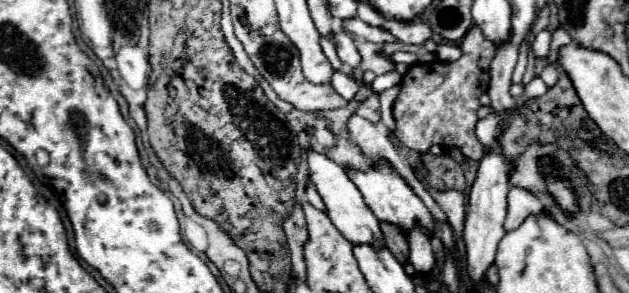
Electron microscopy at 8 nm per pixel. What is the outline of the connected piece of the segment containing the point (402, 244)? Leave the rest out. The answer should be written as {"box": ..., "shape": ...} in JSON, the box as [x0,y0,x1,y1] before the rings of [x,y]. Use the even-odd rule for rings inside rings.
{"box":[381,223,409,263],"shape":[[[381,223],[381,231],[383,231],[383,239],[387,249],[395,255],[397,261],[405,263],[405,259],[409,257],[409,245],[407,245],[407,237],[401,231],[401,227],[393,225],[393,223]]]}

